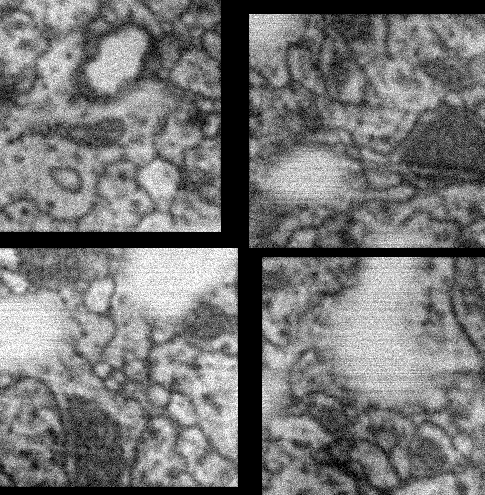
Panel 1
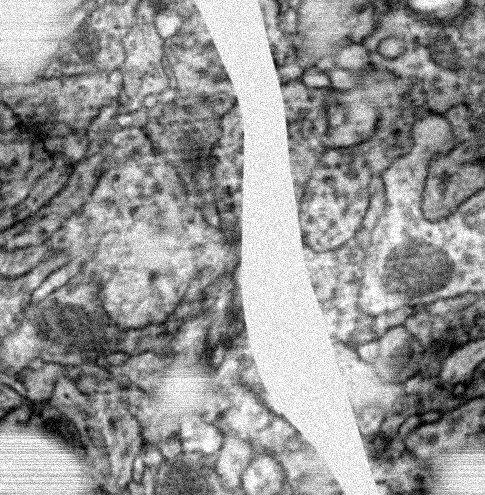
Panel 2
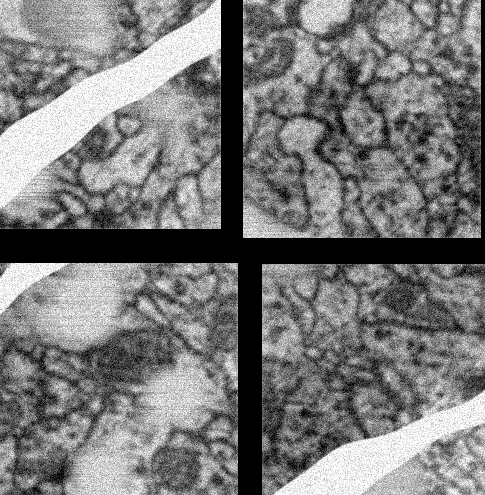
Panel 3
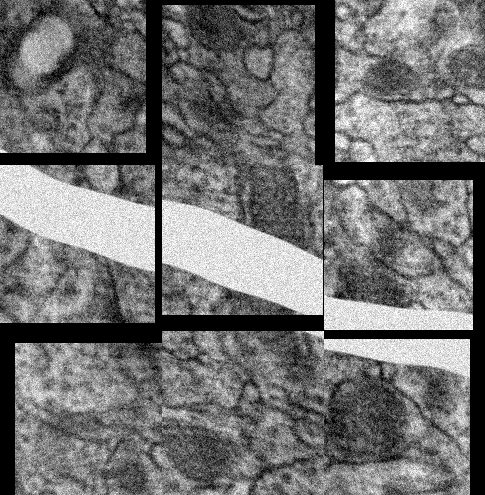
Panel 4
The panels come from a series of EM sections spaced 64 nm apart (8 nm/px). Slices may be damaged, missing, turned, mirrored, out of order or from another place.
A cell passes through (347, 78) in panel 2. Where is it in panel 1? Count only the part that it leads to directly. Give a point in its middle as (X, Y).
(210, 123)

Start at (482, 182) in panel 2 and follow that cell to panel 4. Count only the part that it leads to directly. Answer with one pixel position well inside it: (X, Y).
(51, 251)

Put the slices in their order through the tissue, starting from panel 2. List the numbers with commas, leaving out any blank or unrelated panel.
2, 3, 1, 4

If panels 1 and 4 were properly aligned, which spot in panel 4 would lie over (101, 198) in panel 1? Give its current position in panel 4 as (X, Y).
(27, 245)

